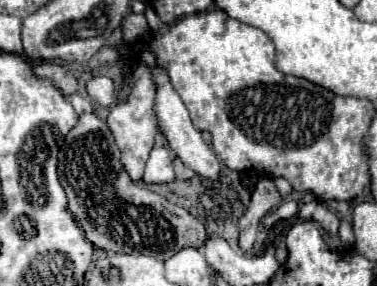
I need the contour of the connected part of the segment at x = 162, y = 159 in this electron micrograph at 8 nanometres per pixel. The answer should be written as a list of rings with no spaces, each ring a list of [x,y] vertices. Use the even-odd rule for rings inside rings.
[[[155,147],[151,151],[143,181],[145,183],[171,183],[173,181],[173,157],[167,147]]]

